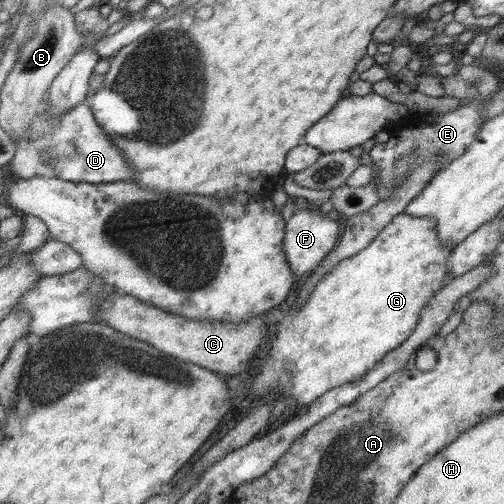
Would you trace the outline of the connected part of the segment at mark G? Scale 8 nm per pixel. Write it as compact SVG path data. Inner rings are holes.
M403 212L394 216L369 245L331 267L314 285L305 305L297 311L289 311L277 322L275 338L267 351L264 350L265 358L259 362L259 369L247 372L247 388L251 394L261 397L273 388L273 394L281 396L285 392L285 396L302 406L309 406L330 388L361 378L413 332L419 311L447 282L445 263L452 250L453 247L443 246L437 238L433 218L419 218Z

